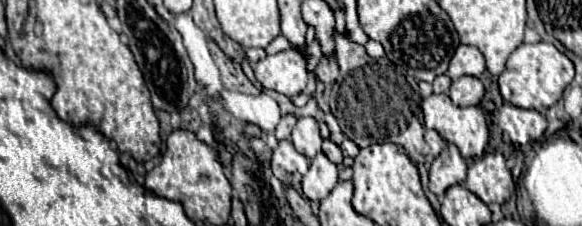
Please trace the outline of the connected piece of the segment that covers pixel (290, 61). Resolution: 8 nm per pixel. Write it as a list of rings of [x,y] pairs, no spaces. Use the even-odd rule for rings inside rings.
[[[292,47],[286,52],[278,52],[260,60],[254,68],[254,74],[264,88],[292,98],[306,88],[306,58],[298,48]]]

